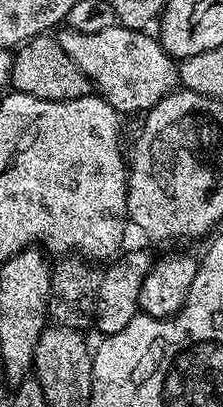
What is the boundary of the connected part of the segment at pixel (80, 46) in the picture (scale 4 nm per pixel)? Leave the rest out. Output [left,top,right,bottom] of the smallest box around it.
[57,25,179,116]

